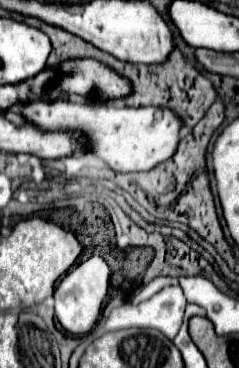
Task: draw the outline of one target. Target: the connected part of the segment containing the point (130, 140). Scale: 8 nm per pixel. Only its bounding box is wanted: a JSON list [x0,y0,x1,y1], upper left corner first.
[23,99,183,173]

